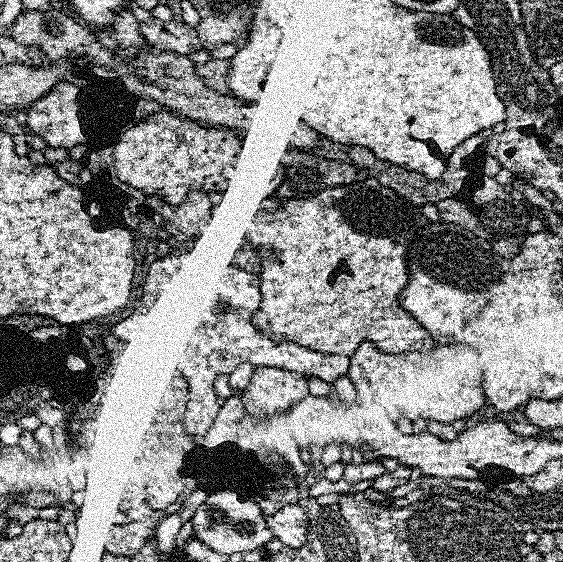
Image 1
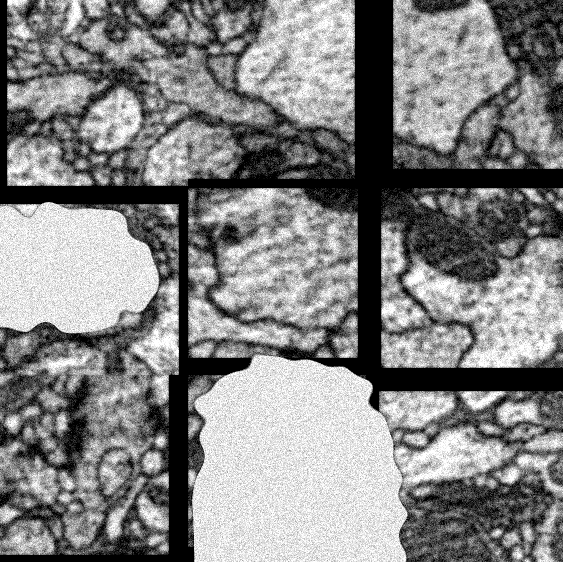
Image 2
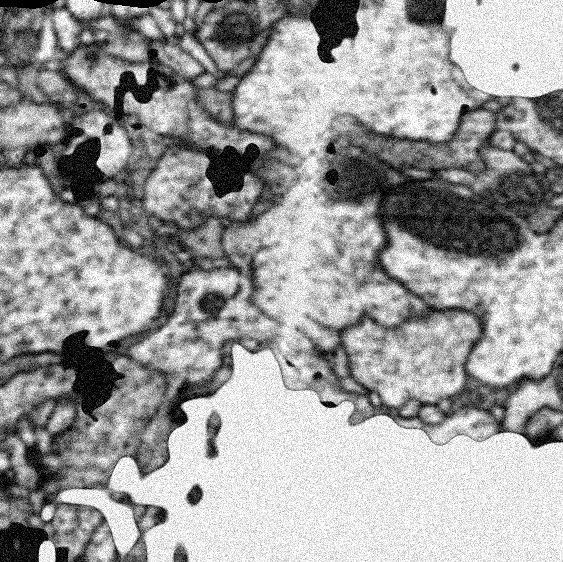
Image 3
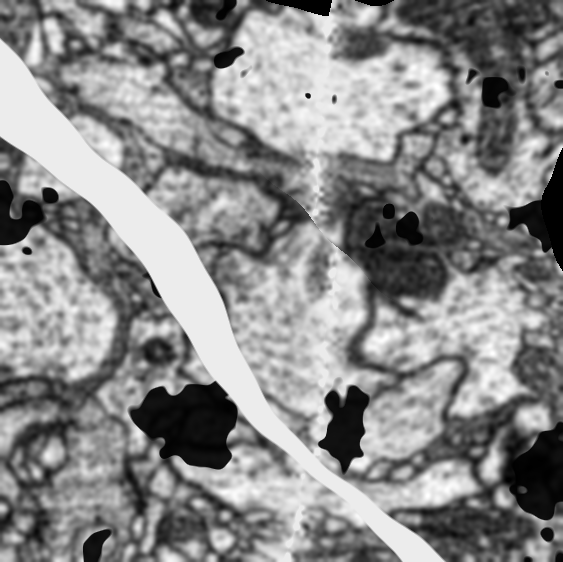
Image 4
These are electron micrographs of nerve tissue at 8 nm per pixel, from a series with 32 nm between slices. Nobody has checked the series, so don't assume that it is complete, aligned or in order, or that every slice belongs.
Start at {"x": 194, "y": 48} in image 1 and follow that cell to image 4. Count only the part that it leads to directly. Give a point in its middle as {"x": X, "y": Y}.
{"x": 149, "y": 33}

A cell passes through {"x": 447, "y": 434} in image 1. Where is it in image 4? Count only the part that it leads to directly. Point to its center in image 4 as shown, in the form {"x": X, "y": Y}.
{"x": 403, "y": 472}

